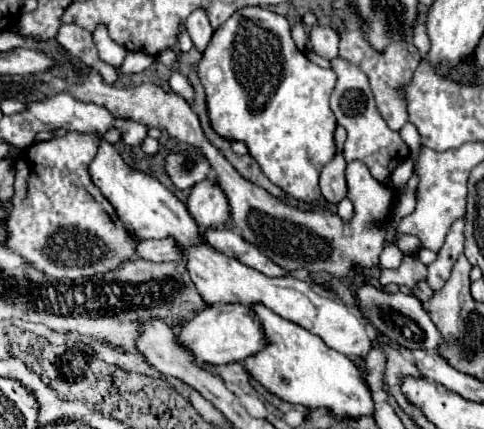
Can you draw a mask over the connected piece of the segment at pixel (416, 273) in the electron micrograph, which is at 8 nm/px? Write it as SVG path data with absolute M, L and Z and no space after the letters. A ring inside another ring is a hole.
M403 256L401 266L395 268L395 270L383 270L379 282L381 282L381 286L397 284L397 286L413 288L413 286L415 286L419 280L423 280L425 276L427 276L427 268L425 268L425 264L421 264L417 258Z

